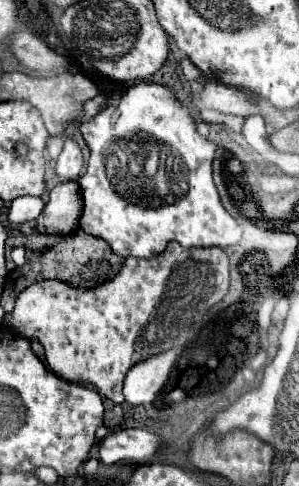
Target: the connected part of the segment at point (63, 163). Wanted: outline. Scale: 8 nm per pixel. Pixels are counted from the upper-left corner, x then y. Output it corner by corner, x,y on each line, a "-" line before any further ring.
66,140
64,150
62,150
60,158
56,160
56,174
64,180
74,180
80,176
82,164
84,164
84,160
82,160
80,146
74,140

